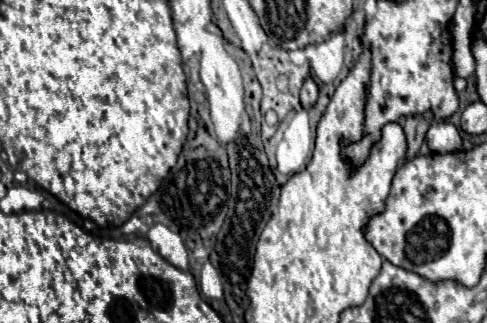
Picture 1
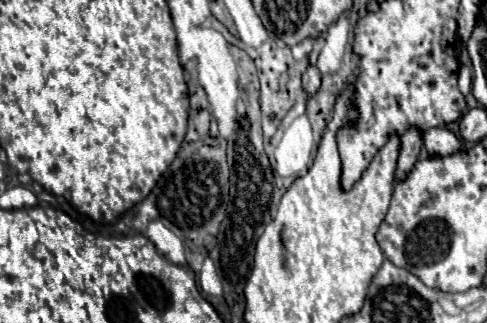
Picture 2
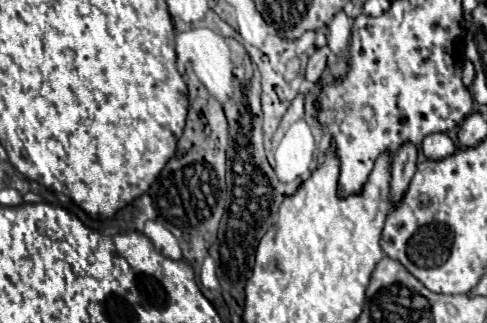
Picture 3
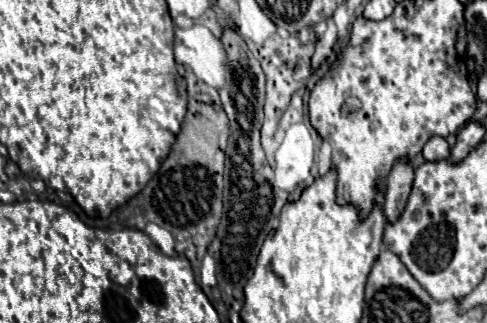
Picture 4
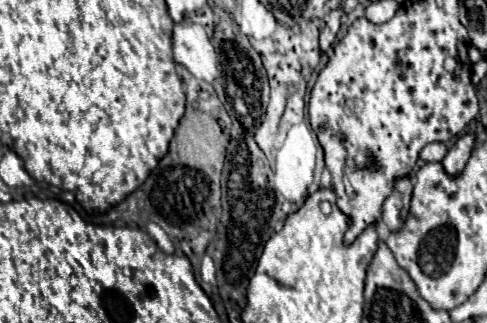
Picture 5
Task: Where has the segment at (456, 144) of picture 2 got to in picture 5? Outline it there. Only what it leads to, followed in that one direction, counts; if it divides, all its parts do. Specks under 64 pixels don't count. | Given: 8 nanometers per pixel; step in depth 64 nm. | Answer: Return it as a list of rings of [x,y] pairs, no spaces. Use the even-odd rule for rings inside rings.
[[[434,142],[434,144],[428,144],[428,146],[424,146],[422,148],[422,152],[420,152],[420,158],[424,160],[424,162],[440,162],[444,156],[446,156],[446,146],[442,144],[442,142]]]

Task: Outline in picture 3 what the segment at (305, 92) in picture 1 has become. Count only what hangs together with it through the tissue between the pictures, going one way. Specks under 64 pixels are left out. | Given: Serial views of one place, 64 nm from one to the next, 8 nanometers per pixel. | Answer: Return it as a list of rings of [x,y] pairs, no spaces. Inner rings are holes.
[[[324,46],[324,48],[318,48],[318,50],[314,52],[314,56],[308,60],[306,78],[308,78],[310,82],[318,82],[318,80],[320,80],[322,72],[324,72],[324,68],[326,68],[326,54],[328,54],[328,48]]]

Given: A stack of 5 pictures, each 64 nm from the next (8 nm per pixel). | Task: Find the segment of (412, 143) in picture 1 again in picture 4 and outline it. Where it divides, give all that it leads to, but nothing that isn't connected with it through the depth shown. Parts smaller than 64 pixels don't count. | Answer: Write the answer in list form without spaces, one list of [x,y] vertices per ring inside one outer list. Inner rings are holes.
[[[398,160],[386,178],[386,194],[384,194],[382,212],[388,224],[400,218],[400,212],[404,210],[404,204],[408,202],[408,192],[412,192],[412,172],[414,168],[408,162]]]

